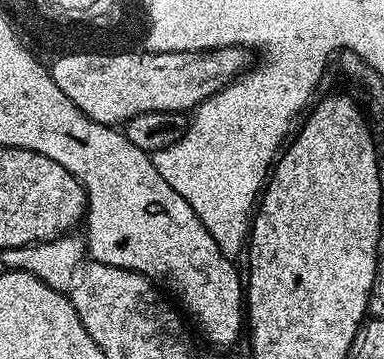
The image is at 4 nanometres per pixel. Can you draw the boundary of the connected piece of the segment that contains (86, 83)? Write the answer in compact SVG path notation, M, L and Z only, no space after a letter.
M215 47L208 51L156 51L156 52L134 52L120 53L119 55L110 54L90 54L88 52L80 52L78 54L59 54L54 59L50 67L50 76L56 81L56 85L60 85L60 89L68 98L75 103L78 108L88 117L92 117L98 123L109 123L111 125L125 125L132 117L136 117L140 113L148 113L149 111L177 111L179 113L193 112L195 107L201 105L205 99L212 97L216 93L224 90L229 83L235 82L239 77L245 76L250 63L251 52L244 47Z

